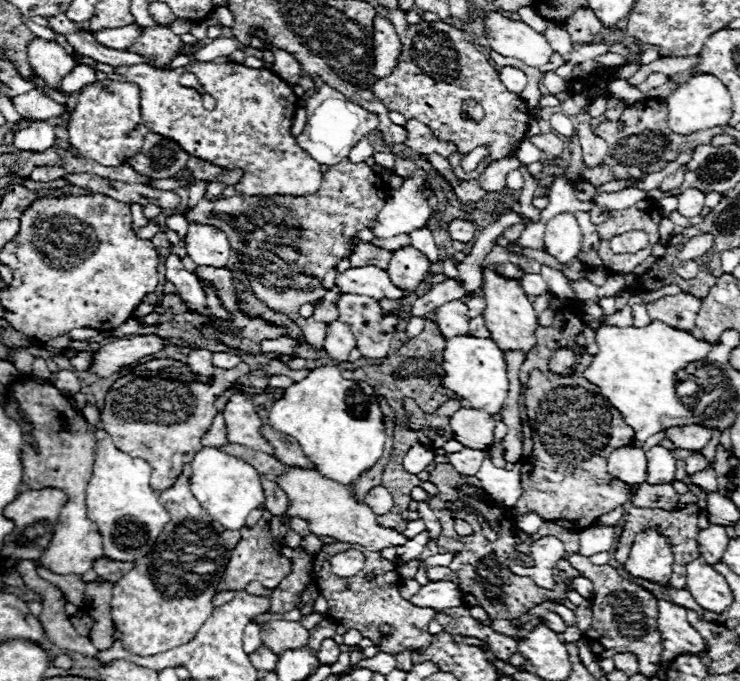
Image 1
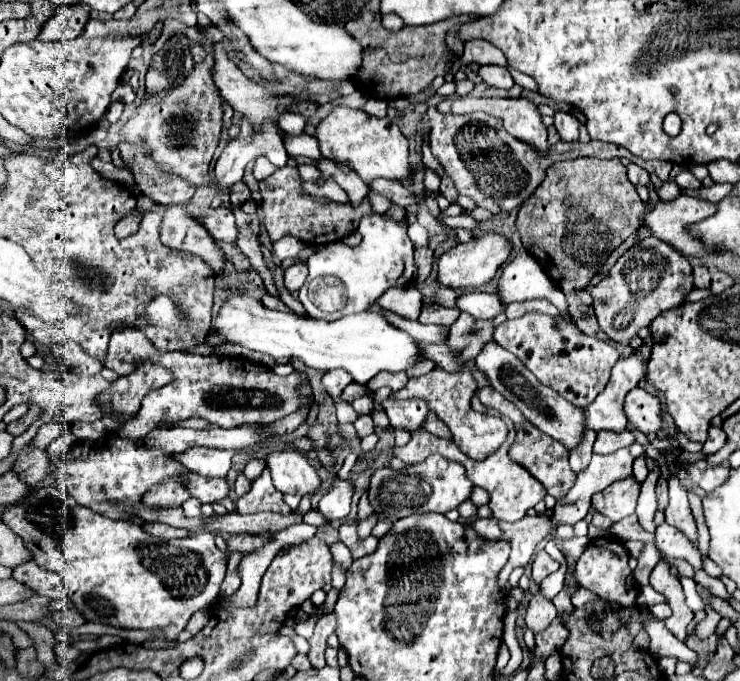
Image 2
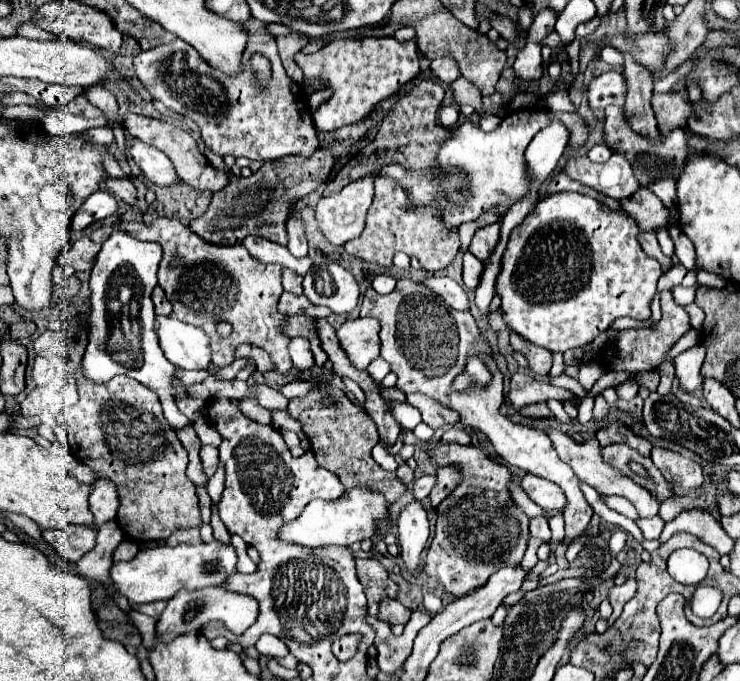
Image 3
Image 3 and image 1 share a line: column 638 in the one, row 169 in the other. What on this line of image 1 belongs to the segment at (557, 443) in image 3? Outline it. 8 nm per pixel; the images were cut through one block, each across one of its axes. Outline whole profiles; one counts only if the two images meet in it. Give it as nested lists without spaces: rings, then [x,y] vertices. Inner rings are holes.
[[[516,156],[492,162],[484,170],[484,174],[478,178],[478,182],[480,182],[480,186],[486,192],[502,192],[506,188],[506,176],[508,176],[508,172],[516,170],[516,168],[520,168],[520,160]]]

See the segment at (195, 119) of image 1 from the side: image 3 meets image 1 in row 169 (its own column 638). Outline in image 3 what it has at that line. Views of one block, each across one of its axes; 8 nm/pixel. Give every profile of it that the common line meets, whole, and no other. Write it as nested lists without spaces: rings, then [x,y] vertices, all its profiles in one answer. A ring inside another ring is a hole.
[[[559,192],[540,198],[528,218],[512,232],[502,256],[496,292],[502,296],[502,312],[508,328],[550,352],[566,352],[568,348],[590,344],[622,316],[648,320],[650,300],[656,294],[662,268],[654,258],[644,254],[638,234],[640,226],[626,210],[612,210],[591,197]]]

